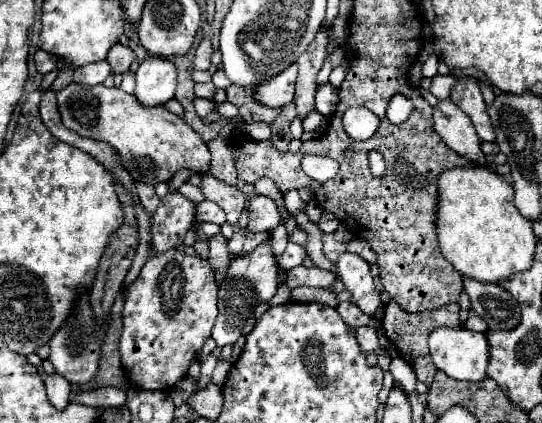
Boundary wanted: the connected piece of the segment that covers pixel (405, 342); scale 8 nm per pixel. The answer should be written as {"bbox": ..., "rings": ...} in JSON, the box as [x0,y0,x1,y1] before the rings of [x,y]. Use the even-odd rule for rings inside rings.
{"bbox":[382,300,460,384],"rings":[[[394,300],[390,304],[386,304],[386,314],[384,314],[384,320],[382,320],[382,328],[386,330],[386,338],[390,340],[390,344],[396,346],[400,356],[416,370],[418,380],[422,380],[424,384],[430,384],[434,374],[436,374],[436,366],[432,364],[432,358],[430,358],[430,352],[428,352],[428,336],[438,326],[458,328],[460,326],[458,314],[460,314],[458,304],[448,304],[448,306],[442,306],[442,308],[426,310],[426,312],[418,312],[418,314],[404,312]]]}

